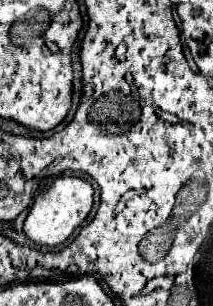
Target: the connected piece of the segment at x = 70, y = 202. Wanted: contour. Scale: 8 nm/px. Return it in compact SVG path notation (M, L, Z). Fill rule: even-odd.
M60 175L56 177L46 191L38 193L26 221L24 221L24 233L38 245L46 245L46 247L54 247L64 243L74 229L88 217L90 209L92 209L92 197L94 197L94 189L86 179L80 177L72 177L72 175Z

